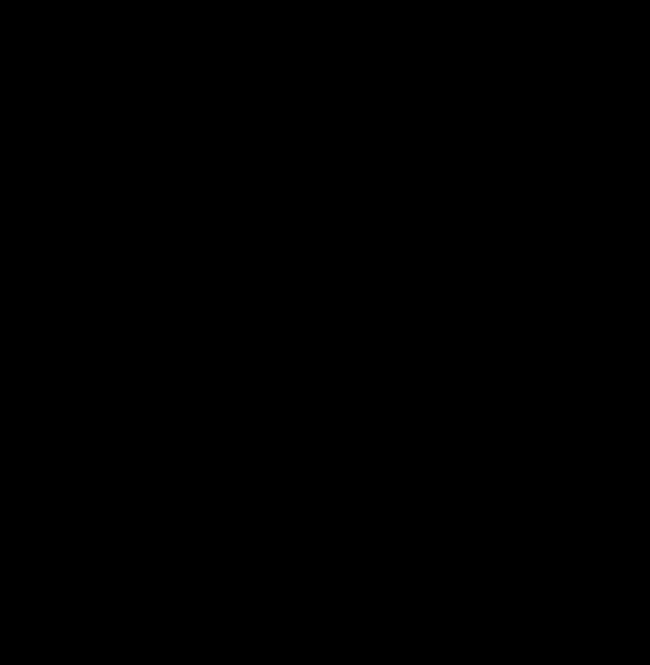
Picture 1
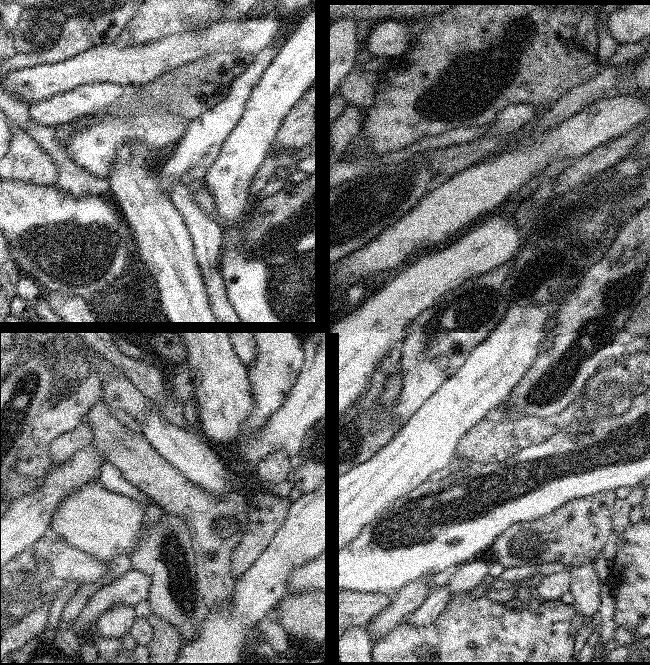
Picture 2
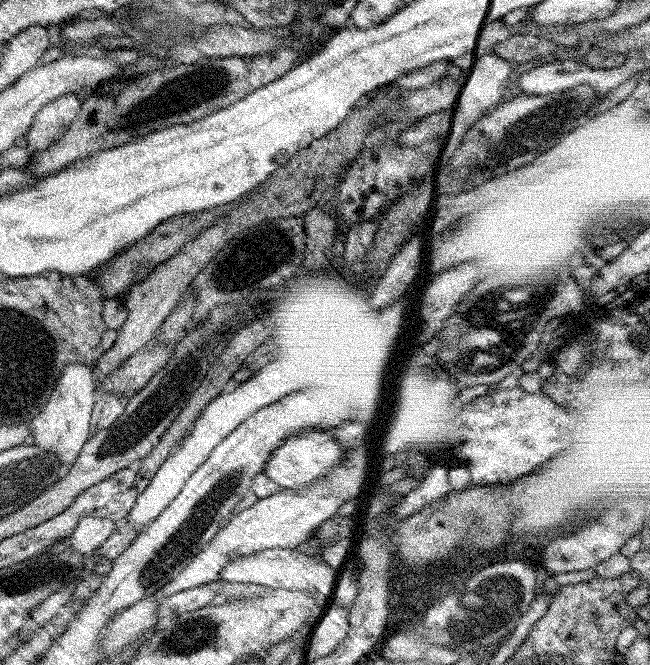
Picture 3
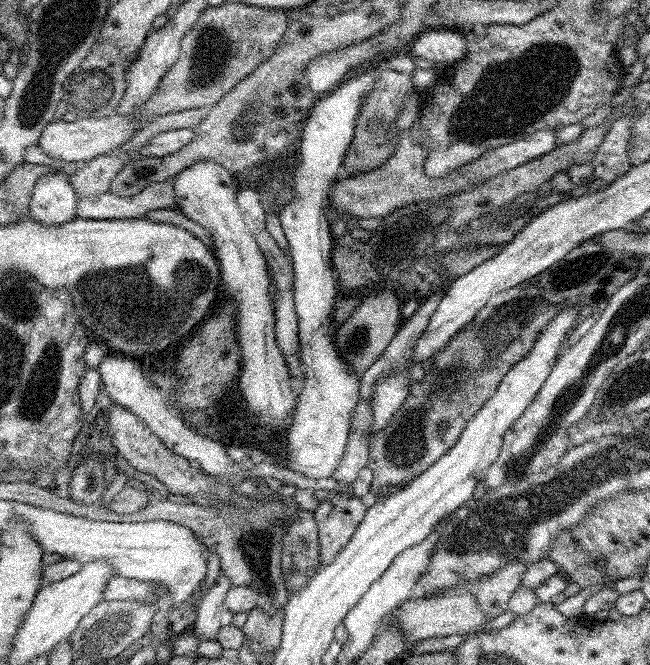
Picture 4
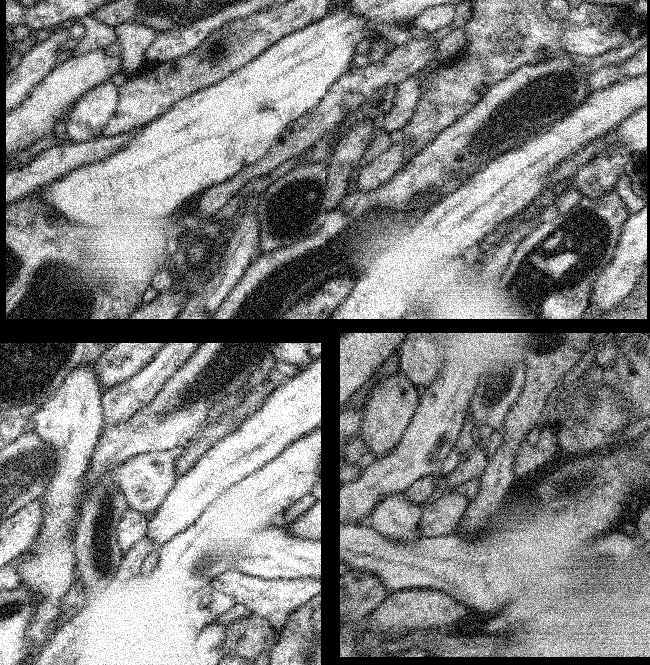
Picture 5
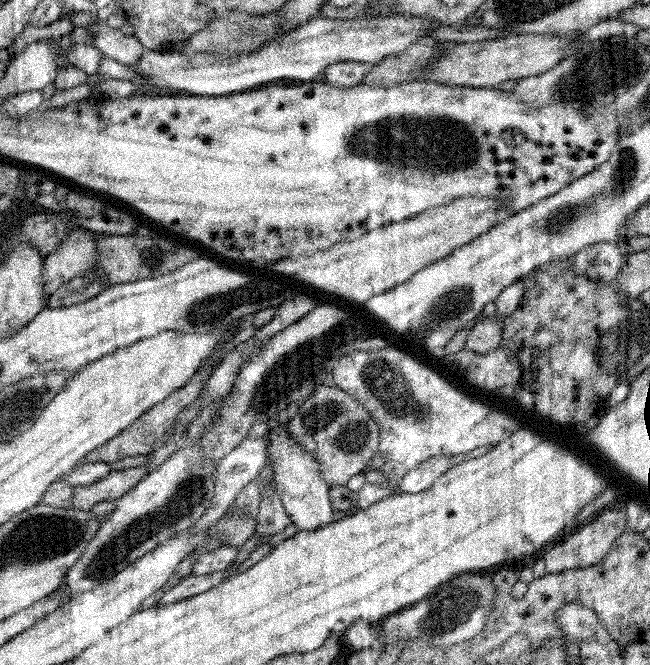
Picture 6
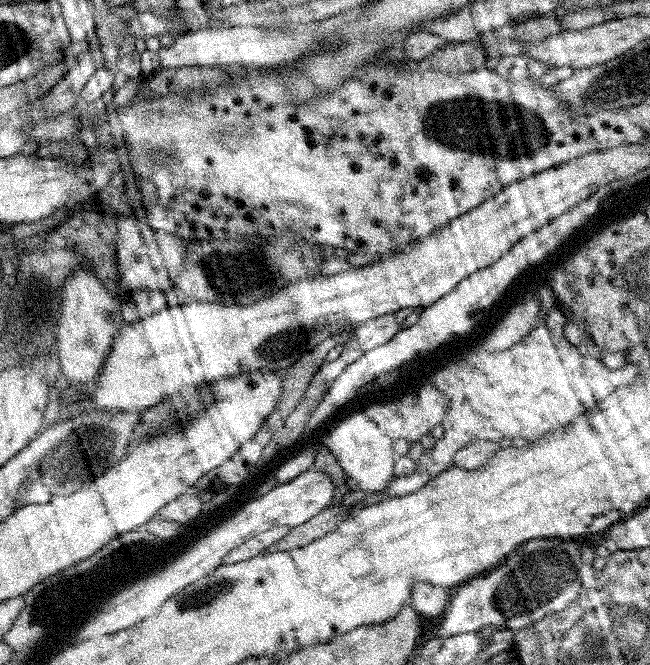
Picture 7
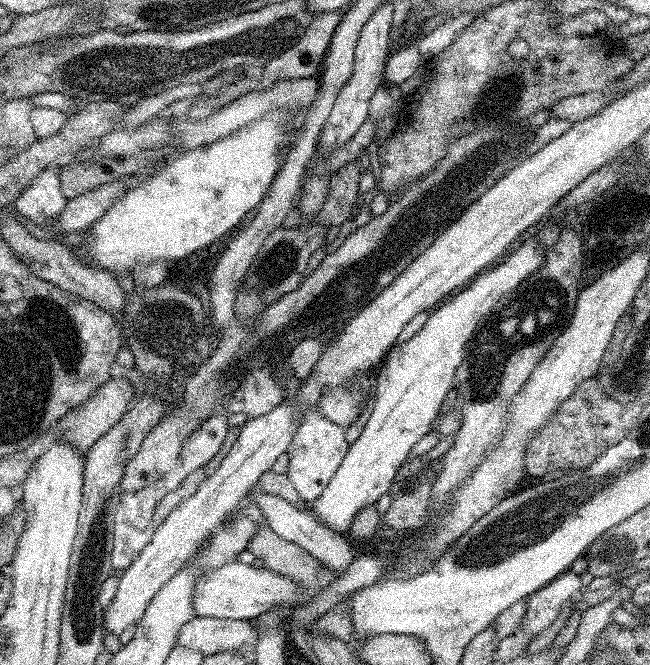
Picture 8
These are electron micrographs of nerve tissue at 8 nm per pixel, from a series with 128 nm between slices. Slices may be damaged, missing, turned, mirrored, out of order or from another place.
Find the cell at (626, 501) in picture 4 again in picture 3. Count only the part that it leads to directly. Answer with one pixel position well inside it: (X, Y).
(596, 542)

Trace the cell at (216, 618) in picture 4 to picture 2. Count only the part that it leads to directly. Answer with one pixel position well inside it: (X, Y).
(116, 622)

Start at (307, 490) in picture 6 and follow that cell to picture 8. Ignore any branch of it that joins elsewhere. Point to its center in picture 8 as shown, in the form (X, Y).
(317, 450)

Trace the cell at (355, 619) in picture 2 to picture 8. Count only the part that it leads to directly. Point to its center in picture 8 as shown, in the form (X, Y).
(403, 655)

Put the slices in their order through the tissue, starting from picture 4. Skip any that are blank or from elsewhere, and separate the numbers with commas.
4, 2, 8, 5, 3, 7, 6

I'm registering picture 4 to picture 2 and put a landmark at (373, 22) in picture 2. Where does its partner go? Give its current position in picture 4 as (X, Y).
(411, 31)

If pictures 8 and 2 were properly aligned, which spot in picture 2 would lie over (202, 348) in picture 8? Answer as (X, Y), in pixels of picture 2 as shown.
(111, 274)

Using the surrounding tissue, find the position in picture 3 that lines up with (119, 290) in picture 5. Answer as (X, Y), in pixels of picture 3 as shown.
(78, 342)

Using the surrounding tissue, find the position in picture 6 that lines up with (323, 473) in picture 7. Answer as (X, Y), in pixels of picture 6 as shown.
(258, 497)

